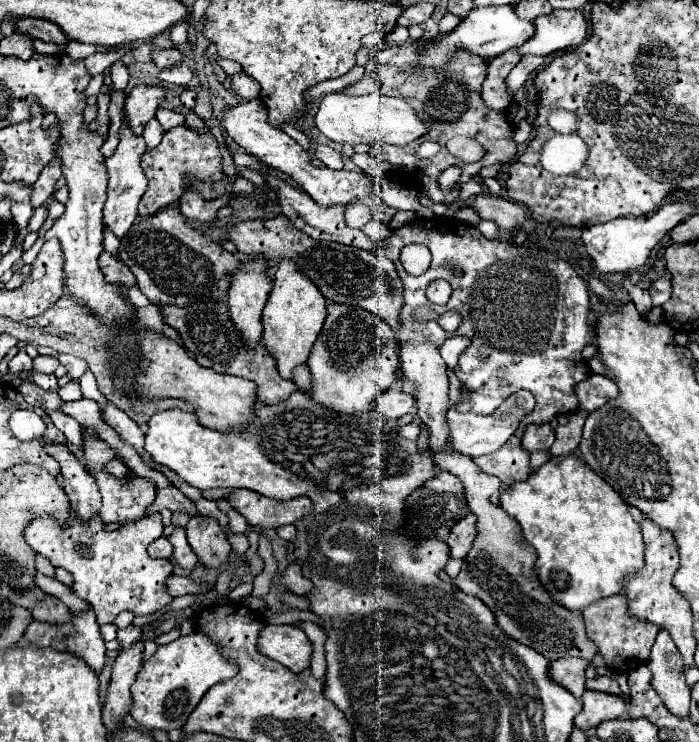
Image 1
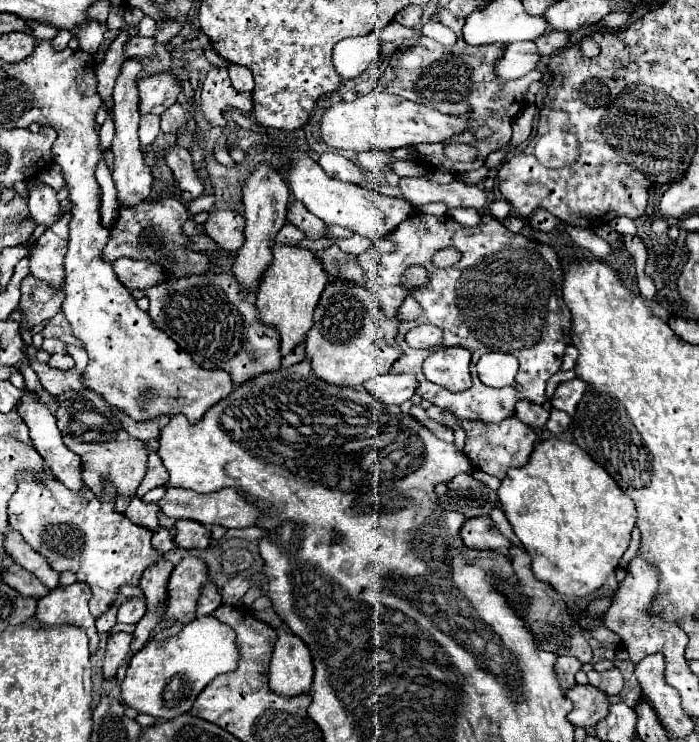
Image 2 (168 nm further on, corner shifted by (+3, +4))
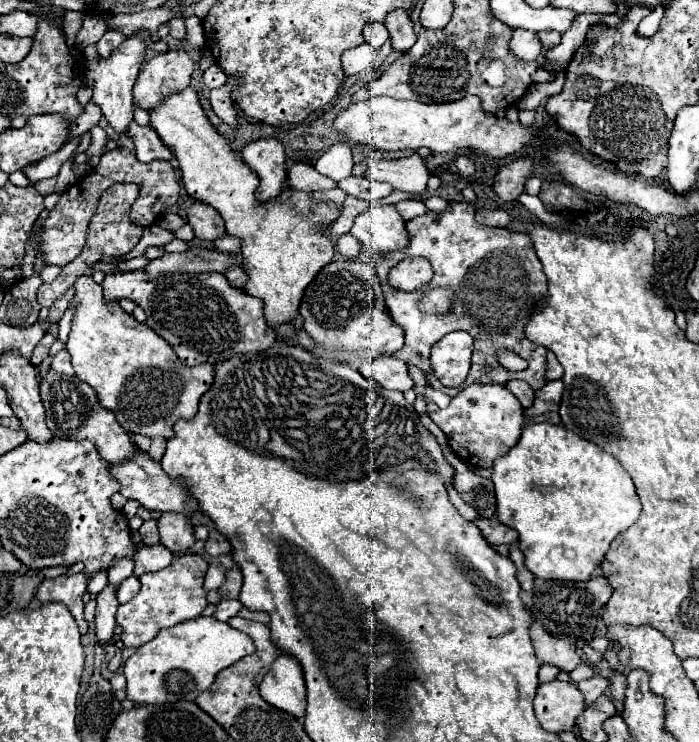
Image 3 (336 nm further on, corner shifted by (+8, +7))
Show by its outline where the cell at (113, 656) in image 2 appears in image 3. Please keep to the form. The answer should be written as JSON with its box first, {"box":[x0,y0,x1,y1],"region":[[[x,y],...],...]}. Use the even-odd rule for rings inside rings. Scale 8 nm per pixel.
{"box":[96,583,120,647],"region":[[[108,583],[96,595],[96,635],[98,635],[102,647],[106,647],[106,641],[112,639],[112,635],[114,635],[118,605],[120,603],[116,599],[116,587]]]}

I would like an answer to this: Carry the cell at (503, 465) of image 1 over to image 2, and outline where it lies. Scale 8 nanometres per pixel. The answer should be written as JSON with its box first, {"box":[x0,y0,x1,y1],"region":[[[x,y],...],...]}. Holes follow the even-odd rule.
{"box":[461,418,537,478],"region":[[[507,418],[497,424],[487,424],[483,426],[481,422],[473,420],[461,420],[461,428],[467,432],[467,442],[465,442],[465,454],[471,460],[471,464],[487,474],[493,474],[497,478],[505,478],[509,468],[521,468],[529,460],[529,454],[535,448],[537,436],[531,426],[523,424],[517,418]]]}

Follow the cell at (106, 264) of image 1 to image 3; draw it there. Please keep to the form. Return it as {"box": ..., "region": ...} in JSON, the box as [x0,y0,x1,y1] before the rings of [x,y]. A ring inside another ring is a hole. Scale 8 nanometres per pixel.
{"box":[146,247,242,277],"region":[[[190,247],[186,253],[164,253],[162,257],[150,261],[146,265],[146,273],[150,277],[160,277],[168,273],[202,273],[202,271],[222,271],[226,273],[230,267],[242,267],[234,255]]]}

